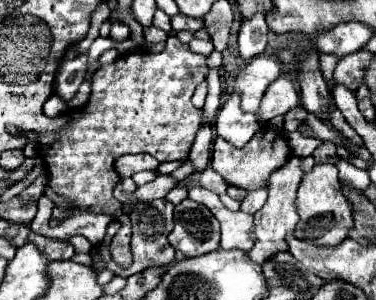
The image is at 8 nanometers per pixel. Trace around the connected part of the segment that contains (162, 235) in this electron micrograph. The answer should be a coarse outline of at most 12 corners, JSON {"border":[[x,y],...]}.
{"border":[[168,200],[134,202],[134,264],[122,270],[98,248],[114,276],[128,278],[150,266],[174,262],[168,234],[174,204]]}

